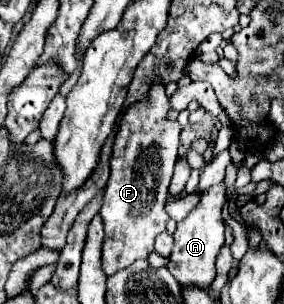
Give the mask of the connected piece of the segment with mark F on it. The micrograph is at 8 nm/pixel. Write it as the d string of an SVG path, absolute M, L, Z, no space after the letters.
M154 81L150 99L134 103L122 117L110 159L110 179L100 209L106 231L102 247L102 269L106 275L130 267L136 259L146 259L154 251L156 235L166 229L168 213L164 211L164 203L180 145L180 125L178 121L166 119L168 111L170 101L164 93L164 85Z

